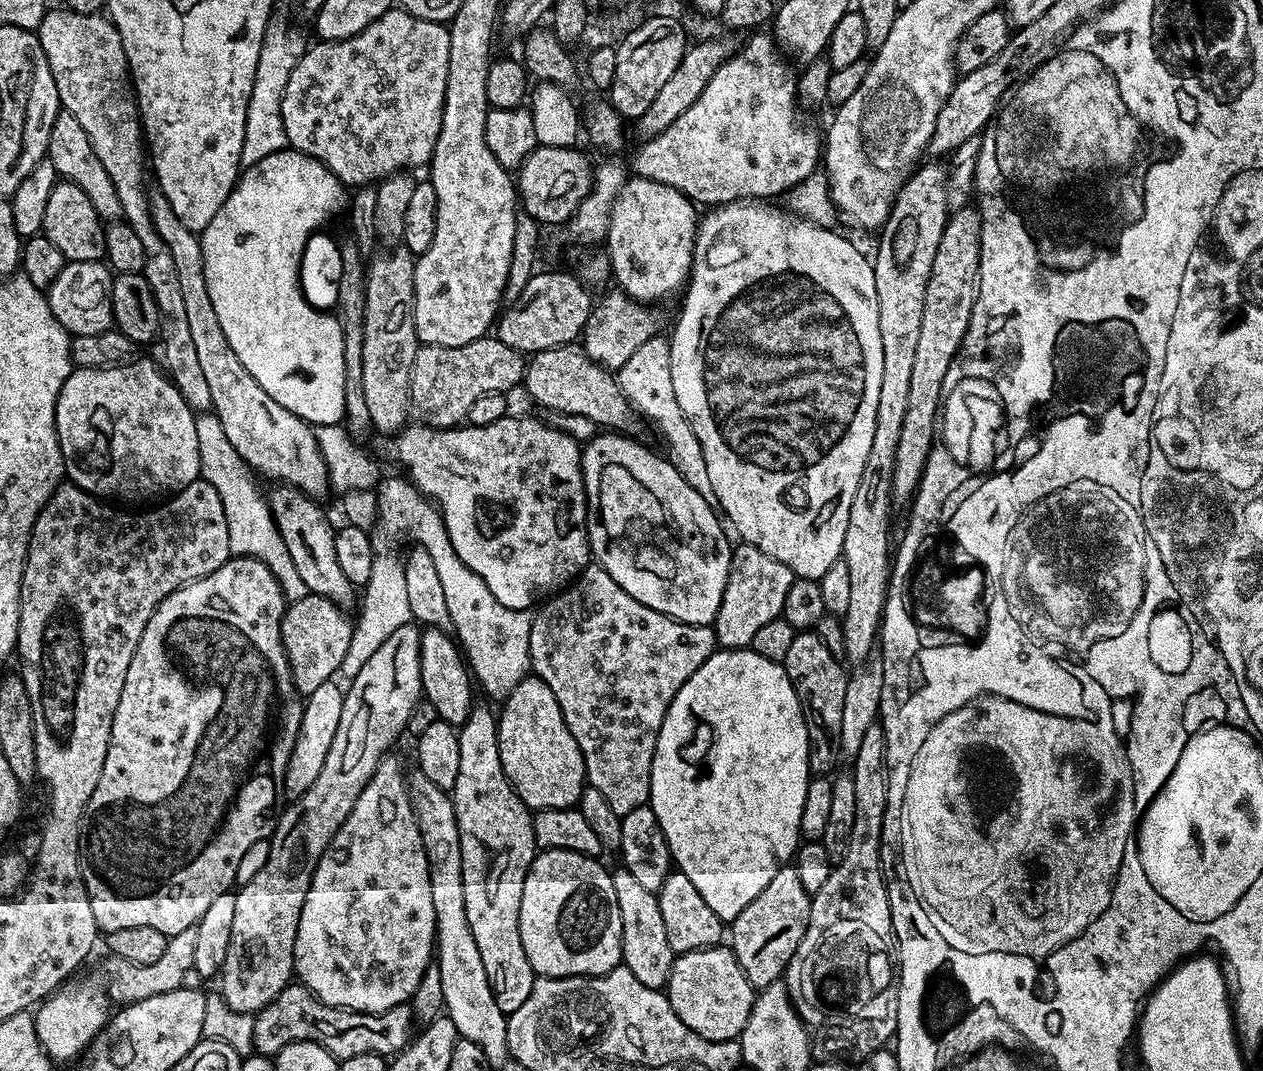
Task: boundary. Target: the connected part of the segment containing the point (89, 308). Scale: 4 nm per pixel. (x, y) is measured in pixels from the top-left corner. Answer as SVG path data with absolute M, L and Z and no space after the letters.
M69 260L65 263L62 274L58 274L58 278L54 278L54 282L46 289L48 305L54 318L72 336L102 334L113 327L110 302L112 277L113 273L104 260Z

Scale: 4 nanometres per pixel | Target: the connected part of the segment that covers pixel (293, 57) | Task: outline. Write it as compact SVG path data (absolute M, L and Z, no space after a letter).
M276 23L269 27L262 42L258 70L254 70L250 102L246 106L246 134L242 138L241 165L257 164L262 162L262 158L270 158L270 154L289 147L286 130L282 126L282 94L286 94L286 82L290 82L290 74L294 74L294 66L298 66L305 51L306 43L298 33L287 32Z

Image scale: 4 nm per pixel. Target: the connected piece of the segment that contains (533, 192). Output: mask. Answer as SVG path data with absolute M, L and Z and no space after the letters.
M537 146L526 158L526 162L522 162L522 166L518 170L518 200L522 205L523 211L527 215L535 216L541 225L560 224L567 225L568 219L575 214L582 202L590 194L592 189L592 177L594 175L594 164L591 164L582 153L579 147L570 148L546 148Z

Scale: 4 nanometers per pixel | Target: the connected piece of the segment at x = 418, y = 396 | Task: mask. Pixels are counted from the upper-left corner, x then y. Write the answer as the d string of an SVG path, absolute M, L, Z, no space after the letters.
M489 334L466 346L434 346L425 344L417 350L410 370L410 386L407 394L410 408L429 428L455 428L468 419L471 404L481 394L491 392L511 393L511 388L519 389L524 383L526 367L525 353L514 350Z

